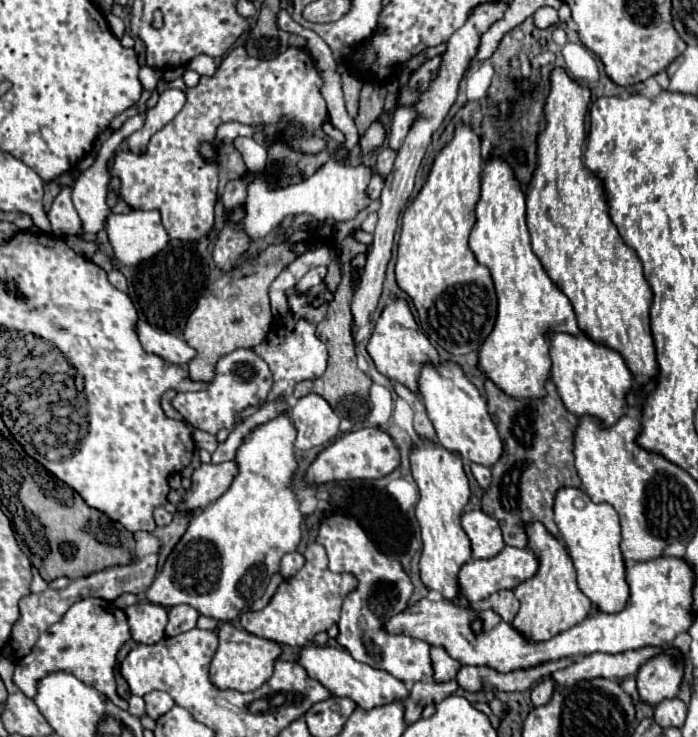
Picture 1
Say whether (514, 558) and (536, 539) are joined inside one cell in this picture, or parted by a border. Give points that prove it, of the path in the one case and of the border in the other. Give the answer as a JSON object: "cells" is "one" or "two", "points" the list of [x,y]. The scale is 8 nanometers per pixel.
{"cells":"two","points":[[514,590],[520,585],[520,582],[533,577],[539,568],[538,560],[536,560],[536,557],[531,552],[528,552],[527,548]]}

